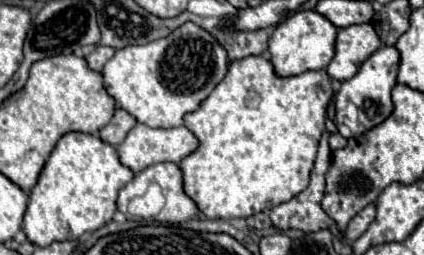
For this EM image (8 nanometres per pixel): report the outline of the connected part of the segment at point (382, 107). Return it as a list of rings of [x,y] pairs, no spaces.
[[[382,45],[376,53],[372,53],[360,67],[360,71],[344,81],[340,85],[340,91],[336,93],[336,109],[344,109],[346,103],[354,103],[360,109],[360,125],[366,129],[372,129],[376,125],[380,125],[382,121],[386,121],[394,109],[392,105],[392,89],[396,85],[396,77],[398,77],[398,65],[400,65],[400,53],[396,47],[392,45]]]

